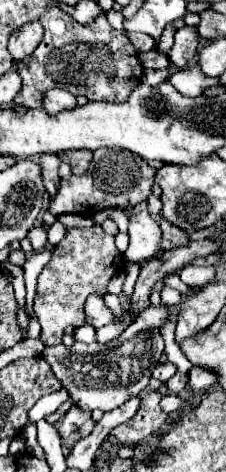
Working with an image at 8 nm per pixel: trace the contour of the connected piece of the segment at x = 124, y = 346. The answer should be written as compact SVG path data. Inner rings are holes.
M152 292L150 308L140 312L136 322L110 344L74 342L70 348L64 344L46 346L42 358L48 362L52 374L60 380L62 388L68 390L70 400L80 406L80 410L108 412L122 406L126 400L134 398L148 386L152 370L158 366L164 352L164 340L160 338L158 326L166 320L168 308L160 302L160 292Z

